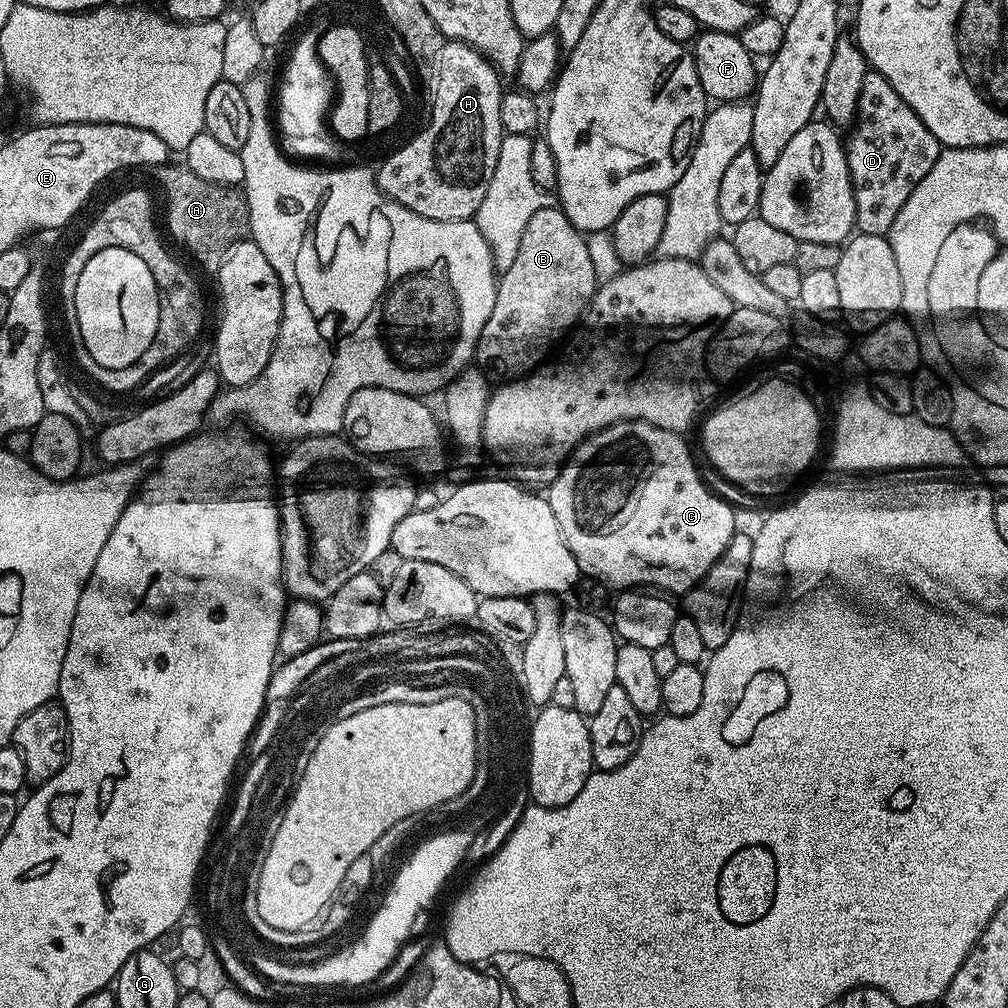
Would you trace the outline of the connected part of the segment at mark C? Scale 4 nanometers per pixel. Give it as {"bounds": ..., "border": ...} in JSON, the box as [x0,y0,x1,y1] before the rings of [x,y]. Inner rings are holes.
{"bounds":[546,420,738,594],"border":[[[623,420],[610,425],[609,428],[604,428],[601,432],[587,436],[576,447],[576,451],[564,461],[556,479],[547,489],[546,499],[554,510],[554,518],[558,518],[562,538],[566,538],[566,546],[570,550],[570,554],[574,554],[574,562],[578,562],[580,571],[585,577],[593,576],[594,579],[601,580],[604,584],[613,584],[616,590],[632,590],[637,586],[651,586],[653,589],[663,590],[668,594],[673,594],[672,592],[686,594],[695,584],[700,583],[701,578],[710,570],[710,566],[714,566],[714,562],[726,550],[726,546],[738,531],[736,512],[722,497],[715,496],[704,485],[704,480],[700,477],[695,462],[692,461],[692,452],[688,449],[688,444],[684,439],[685,437],[679,432],[662,430],[658,426],[647,424],[641,420]]]}

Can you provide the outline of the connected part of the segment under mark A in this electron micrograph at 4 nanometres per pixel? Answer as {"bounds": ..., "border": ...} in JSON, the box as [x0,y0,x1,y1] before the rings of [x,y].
{"bounds":[155,162,248,274],"border":[[[169,162],[155,169],[156,180],[164,191],[164,208],[168,211],[168,232],[212,274],[219,273],[226,254],[234,242],[245,239],[248,231],[248,203],[243,191],[230,184],[206,182],[183,163]]]}

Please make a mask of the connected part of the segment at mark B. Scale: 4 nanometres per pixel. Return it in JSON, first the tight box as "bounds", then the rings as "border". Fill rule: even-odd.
{"bounds":[476,204,598,376],"border":[[[545,204],[534,212],[526,224],[513,265],[501,273],[497,281],[494,309],[476,344],[477,363],[489,373],[496,372],[505,376],[518,376],[531,371],[547,357],[546,352],[563,330],[569,327],[570,330],[577,323],[597,287],[598,277],[585,235],[577,231],[558,206]]]}

